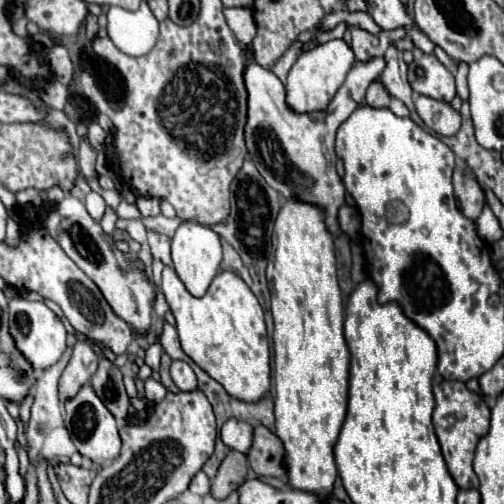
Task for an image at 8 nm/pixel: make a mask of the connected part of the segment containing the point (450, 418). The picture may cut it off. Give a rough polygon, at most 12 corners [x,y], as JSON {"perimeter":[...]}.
{"perimeter":[[461,381],[433,387],[433,425],[459,489],[477,489],[491,411]]}

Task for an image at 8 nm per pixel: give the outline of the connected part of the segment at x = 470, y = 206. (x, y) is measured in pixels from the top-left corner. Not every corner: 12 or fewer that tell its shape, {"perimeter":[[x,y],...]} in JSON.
{"perimeter":[[463,165],[453,171],[461,213],[475,221],[487,203],[483,187]]}

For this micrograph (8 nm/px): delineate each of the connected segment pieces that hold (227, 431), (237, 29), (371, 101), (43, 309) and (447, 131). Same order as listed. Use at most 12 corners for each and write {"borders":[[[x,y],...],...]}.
{"borders":[[[229,419],[221,427],[221,441],[235,451],[247,453],[253,427]],[[223,9],[227,25],[239,43],[255,37],[251,9]],[[379,81],[367,89],[365,105],[389,107],[389,93]],[[9,301],[9,333],[35,371],[67,349],[61,319],[41,301]],[[419,95],[423,123],[439,135],[455,135],[461,115],[449,103]]]}

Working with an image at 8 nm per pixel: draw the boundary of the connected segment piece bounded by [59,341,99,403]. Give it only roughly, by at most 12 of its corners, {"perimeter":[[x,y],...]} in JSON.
{"perimeter":[[77,341],[59,381],[61,403],[91,381],[99,359]]}

